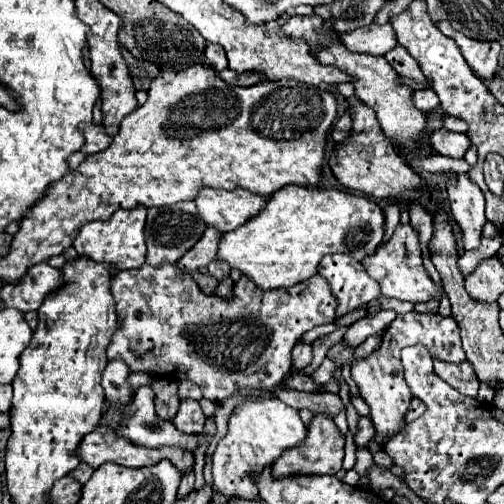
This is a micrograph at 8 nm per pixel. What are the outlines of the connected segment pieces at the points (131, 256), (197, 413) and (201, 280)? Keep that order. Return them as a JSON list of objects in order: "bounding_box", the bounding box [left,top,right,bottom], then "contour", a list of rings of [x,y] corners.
[{"bounding_box":[74,205,146,269],"contour":[[[138,205],[136,209],[118,209],[108,221],[90,221],[84,225],[76,239],[74,247],[78,255],[90,257],[94,261],[112,263],[116,269],[136,269],[146,261],[146,241],[144,241],[144,223],[146,223],[146,209]]]},{"bounding_box":[174,399,204,433],"contour":[[[182,399],[178,415],[174,417],[176,427],[180,427],[180,431],[186,433],[200,433],[204,429],[204,413],[198,401],[194,399]]]},{"bounding_box":[192,271,218,295],"contour":[[[196,271],[196,273],[192,273],[192,277],[194,277],[194,281],[198,283],[198,287],[202,289],[202,293],[214,295],[214,289],[216,289],[218,281],[216,281],[212,275],[202,275],[200,271]]]}]

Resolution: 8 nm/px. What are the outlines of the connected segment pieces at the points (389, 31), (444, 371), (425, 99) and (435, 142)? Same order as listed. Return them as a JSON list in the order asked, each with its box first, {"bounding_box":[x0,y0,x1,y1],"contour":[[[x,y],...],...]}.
[{"bounding_box":[338,23,398,55],"contour":[[[370,23],[362,29],[354,29],[352,33],[338,33],[338,37],[348,47],[348,51],[370,55],[384,55],[398,45],[396,33],[390,23],[386,25]]]},{"bounding_box":[434,359,478,397],"contour":[[[434,359],[434,373],[438,377],[442,377],[448,385],[452,385],[456,391],[460,391],[462,395],[468,397],[478,397],[478,377],[472,371],[472,365],[468,361],[460,363],[460,365],[452,365],[452,363],[444,363]]]},{"bounding_box":[414,87,438,111],"contour":[[[432,87],[426,89],[418,89],[414,91],[414,105],[422,111],[432,111],[438,105],[438,95],[436,91],[432,91]]]},{"bounding_box":[430,127,470,159],"contour":[[[444,127],[434,131],[430,137],[430,145],[438,155],[446,155],[446,157],[454,157],[454,159],[462,159],[464,153],[470,147],[470,139],[466,133],[452,133],[446,131]]]}]

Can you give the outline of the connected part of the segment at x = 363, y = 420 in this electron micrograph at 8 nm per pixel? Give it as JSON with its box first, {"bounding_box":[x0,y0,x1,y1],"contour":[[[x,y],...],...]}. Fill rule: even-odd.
{"bounding_box":[356,417,376,447],"contour":[[[360,417],[358,419],[358,435],[356,435],[356,445],[358,447],[368,447],[368,441],[376,435],[372,419],[370,417]]]}

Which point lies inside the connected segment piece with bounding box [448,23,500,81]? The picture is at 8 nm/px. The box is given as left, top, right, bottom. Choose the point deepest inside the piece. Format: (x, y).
(483, 57)

